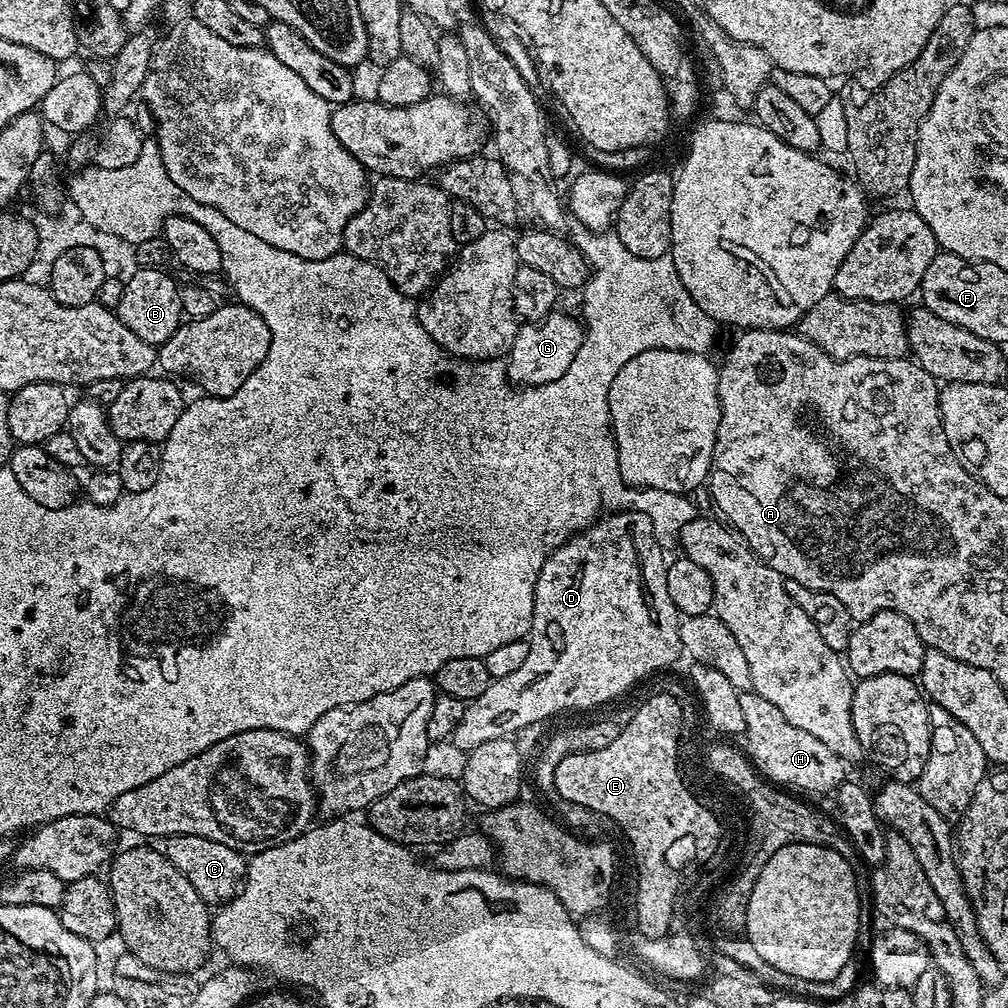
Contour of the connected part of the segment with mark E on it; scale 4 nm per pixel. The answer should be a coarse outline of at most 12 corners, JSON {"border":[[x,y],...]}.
{"border":[[672,696],[554,770],[560,800],[624,823],[635,931],[669,925],[674,870],[714,843],[672,769]]}

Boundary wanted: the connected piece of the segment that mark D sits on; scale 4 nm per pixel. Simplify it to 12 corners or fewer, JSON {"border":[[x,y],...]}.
{"border":[[628,511],[534,586],[526,662],[465,707],[471,750],[596,708],[679,656]]}

